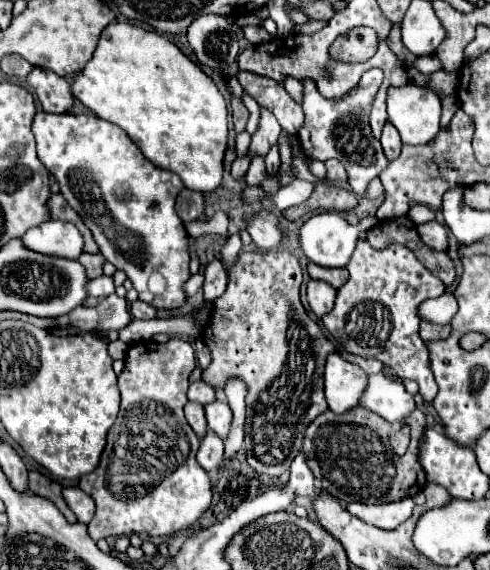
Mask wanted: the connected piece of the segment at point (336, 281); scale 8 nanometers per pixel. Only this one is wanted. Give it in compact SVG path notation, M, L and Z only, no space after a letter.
M309 263L307 271L309 271L311 279L325 281L325 283L333 285L335 289L339 289L341 285L345 285L345 281L349 279L349 275L347 275L347 269L327 269L327 267L319 267L319 265L313 265L313 263Z

